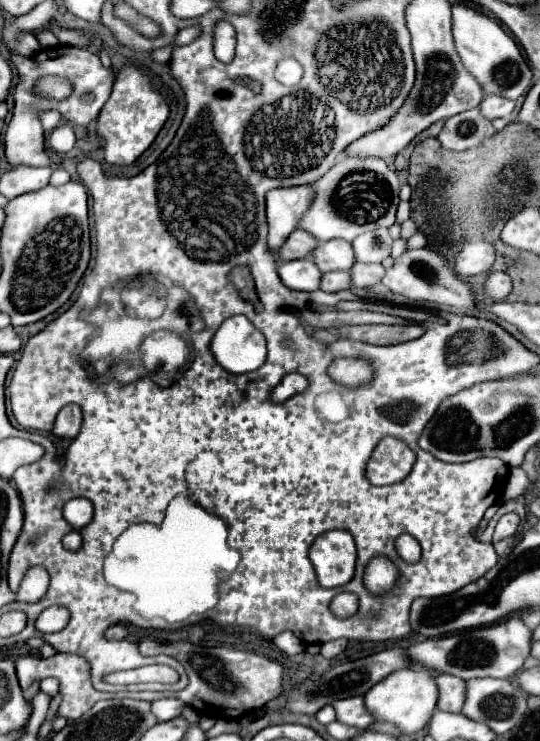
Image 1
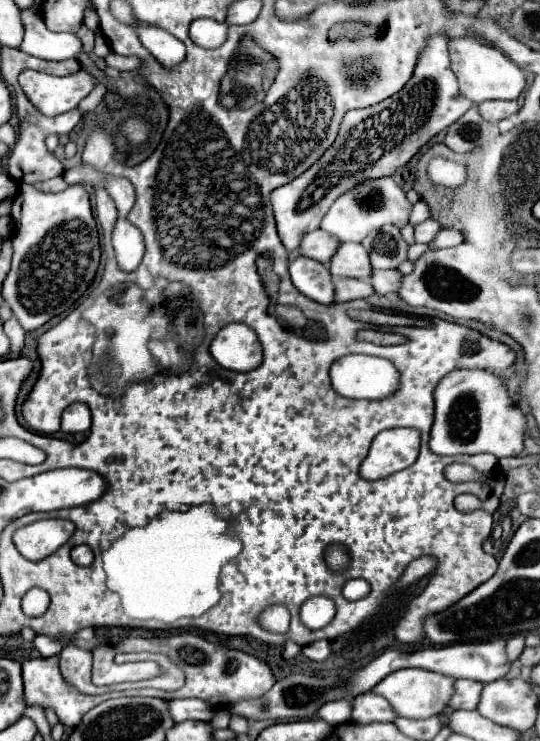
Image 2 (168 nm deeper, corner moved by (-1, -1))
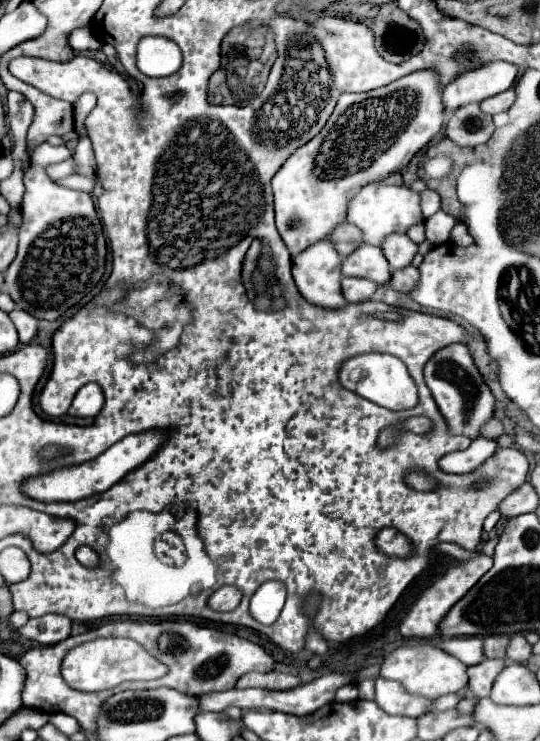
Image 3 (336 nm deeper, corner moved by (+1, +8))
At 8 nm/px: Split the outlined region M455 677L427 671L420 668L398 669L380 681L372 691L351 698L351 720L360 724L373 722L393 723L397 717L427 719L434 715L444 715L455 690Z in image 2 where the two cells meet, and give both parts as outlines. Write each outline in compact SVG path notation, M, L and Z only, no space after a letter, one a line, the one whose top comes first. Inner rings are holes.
M398 669L384 677L384 680L380 681L380 684L377 684L372 692L385 697L400 717L427 719L438 714L444 715L444 707L447 711L453 690L455 690L456 680L455 677L426 669Z
M372 691L351 698L351 707L351 720L360 724L393 723L399 717L385 697L381 697Z

